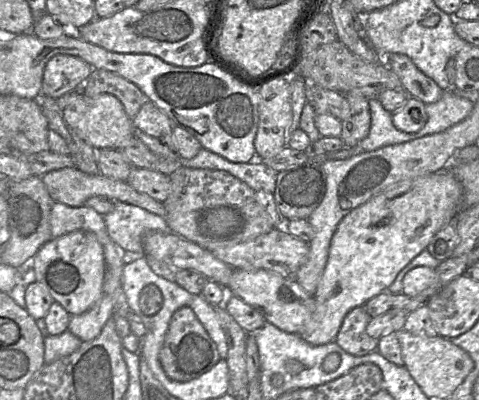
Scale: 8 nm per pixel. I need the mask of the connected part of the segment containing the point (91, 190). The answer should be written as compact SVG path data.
M75 166L53 170L44 174L42 181L54 202L60 202L72 207L85 205L86 201L93 196L107 197L114 202L126 202L141 207L158 216L165 216L163 203L151 198L145 193L134 189L127 181L108 178L102 174L90 175L82 172Z

